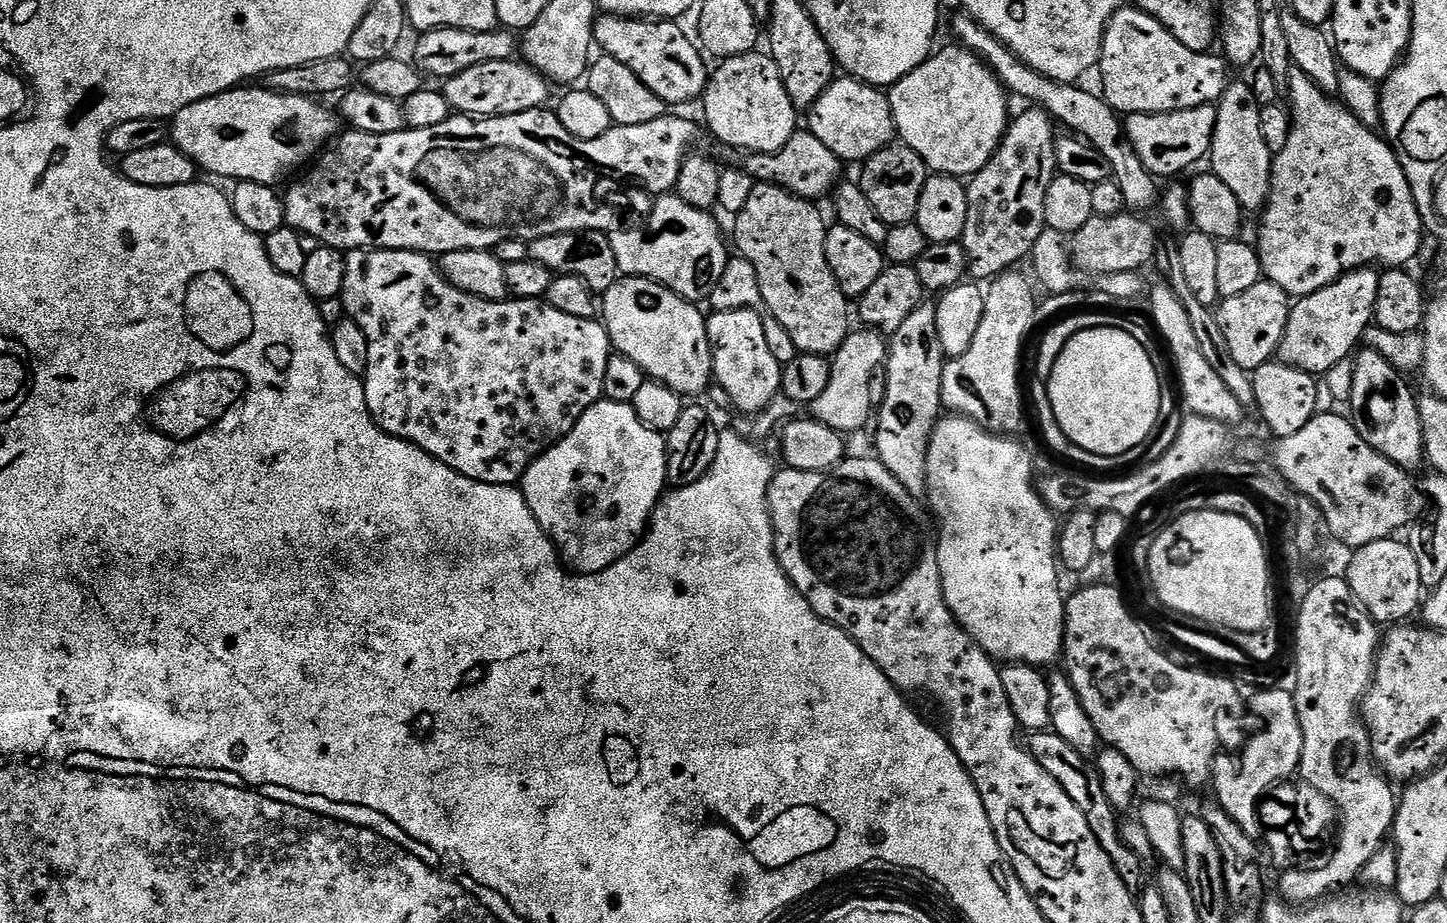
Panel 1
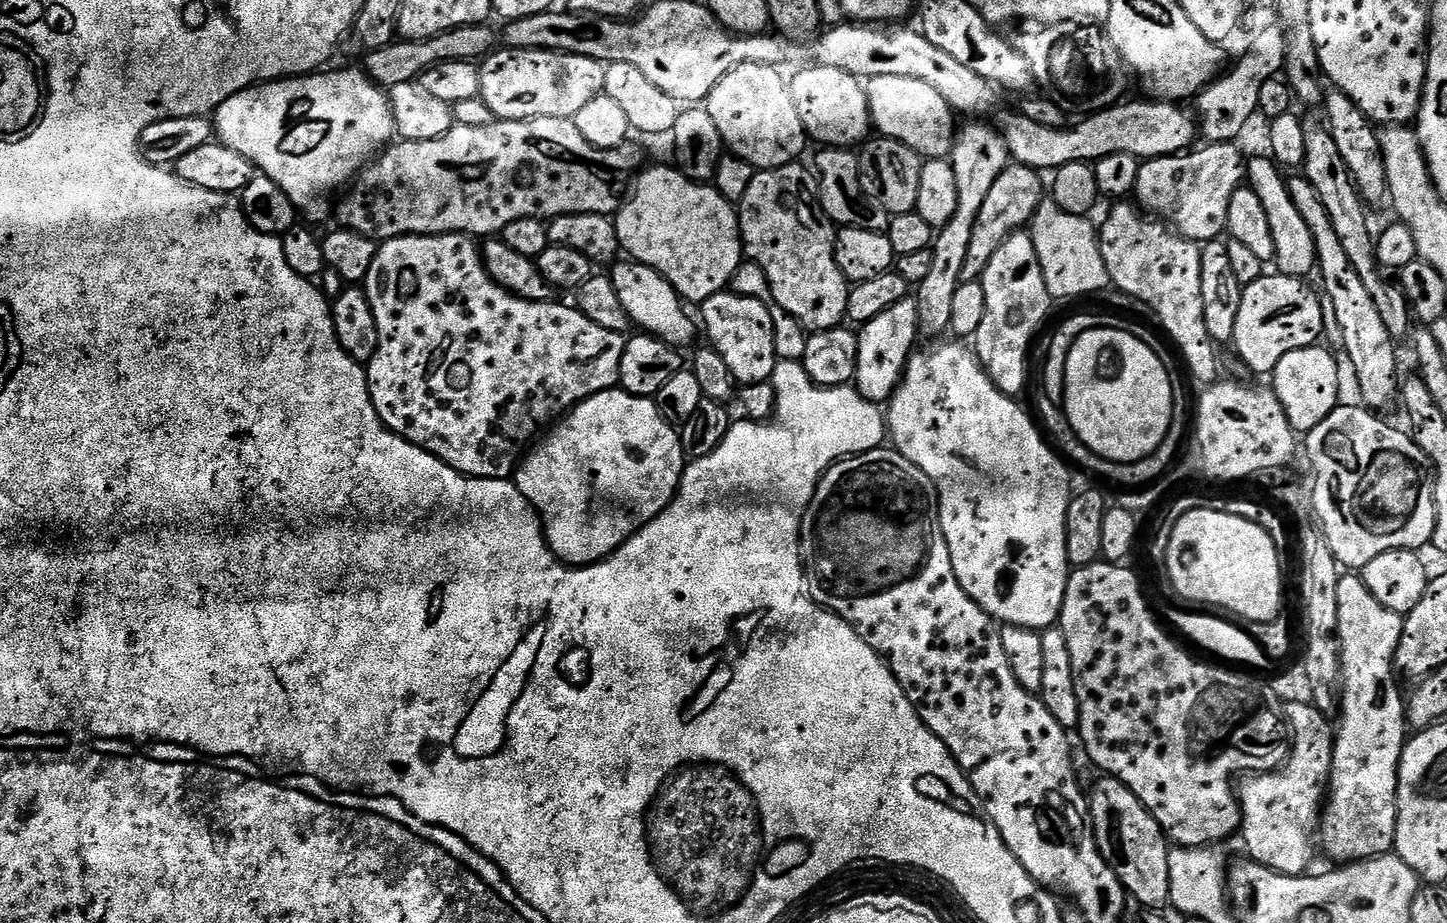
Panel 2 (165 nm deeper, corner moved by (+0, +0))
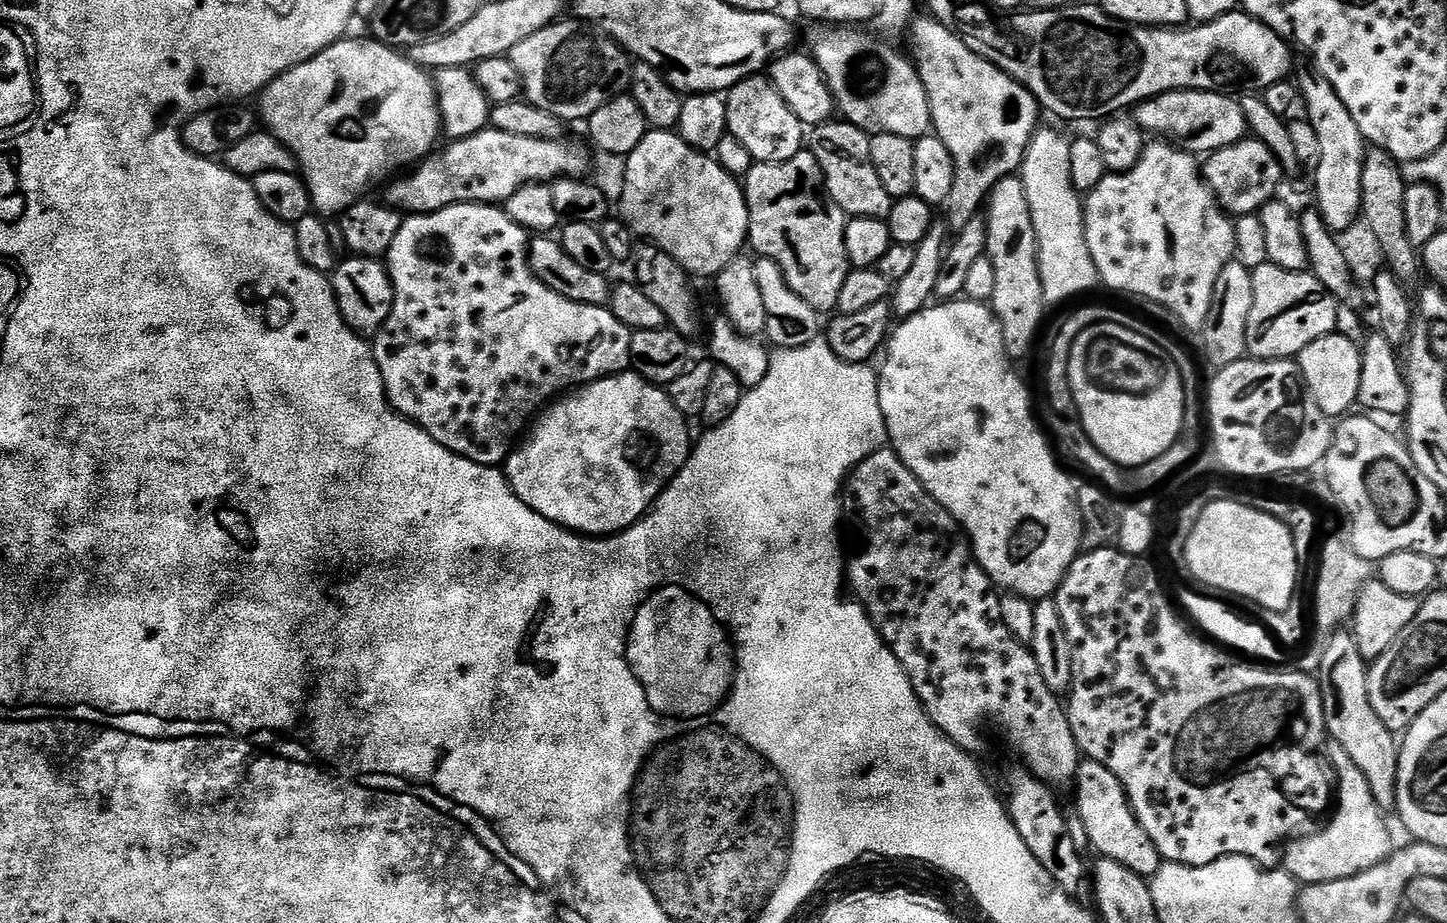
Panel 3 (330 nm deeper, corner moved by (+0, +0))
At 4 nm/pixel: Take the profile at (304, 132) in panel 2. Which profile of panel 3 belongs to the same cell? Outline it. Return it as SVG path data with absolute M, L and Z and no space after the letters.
M341 38L335 44L331 44L326 50L322 50L314 58L310 58L290 70L286 70L278 78L271 80L258 96L258 101L260 100L258 116L262 121L263 127L271 132L274 138L278 138L278 142L285 144L294 153L299 171L302 173L302 179L308 185L308 193L312 199L313 209L328 218L345 212L351 204L357 203L367 193L364 191L375 180L380 180L383 176L388 175L388 177L391 177L393 174L399 173L409 166L419 164L421 160L425 159L437 147L436 139L441 139L442 136L440 108L436 105L436 85L433 77L425 69L419 68L414 61L409 60L407 55L401 54L397 49L389 48L387 44L381 44L375 38L367 38L368 40L348 39Z

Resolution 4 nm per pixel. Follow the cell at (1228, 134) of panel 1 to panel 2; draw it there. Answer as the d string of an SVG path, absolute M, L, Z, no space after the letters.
M1267 155L1264 156L1256 156L1253 160L1251 157L1247 161L1246 180L1256 191L1258 198L1262 198L1266 218L1270 218L1270 234L1274 234L1274 250L1276 251L1275 271L1282 276L1308 278L1311 272L1313 275L1318 264L1314 234L1310 230L1310 226L1306 226L1302 214L1298 214L1298 206L1294 206L1294 202L1290 198L1285 177L1276 161Z

